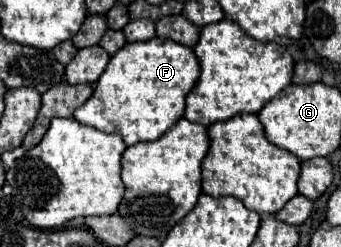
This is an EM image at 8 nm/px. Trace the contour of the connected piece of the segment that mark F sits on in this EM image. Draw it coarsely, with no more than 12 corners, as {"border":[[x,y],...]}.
{"border":[[151,38],[111,56],[75,120],[155,140],[185,112],[193,48]]}

